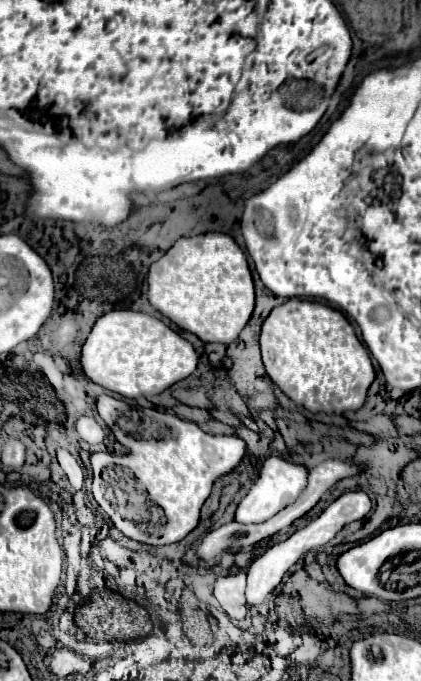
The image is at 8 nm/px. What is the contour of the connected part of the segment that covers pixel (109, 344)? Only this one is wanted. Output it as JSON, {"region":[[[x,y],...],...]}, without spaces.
{"region":[[[117,309],[101,315],[81,349],[81,371],[87,379],[127,399],[159,395],[173,383],[191,375],[197,367],[197,353],[189,341],[147,313]]]}

